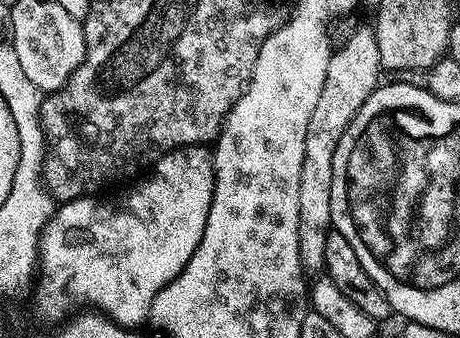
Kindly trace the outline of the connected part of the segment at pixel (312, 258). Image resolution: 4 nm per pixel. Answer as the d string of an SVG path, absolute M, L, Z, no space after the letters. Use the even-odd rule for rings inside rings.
M355 27L348 42L337 45L331 51L328 62L328 74L324 78L324 90L320 90L320 99L316 101L316 110L312 110L312 118L308 118L308 135L304 137L304 166L300 170L300 256L303 269L321 269L324 265L324 242L327 232L331 231L330 191L332 190L332 158L340 138L344 138L344 130L352 122L352 118L364 106L366 99L379 87L378 72L382 68L380 50L376 46L376 34L373 27Z

